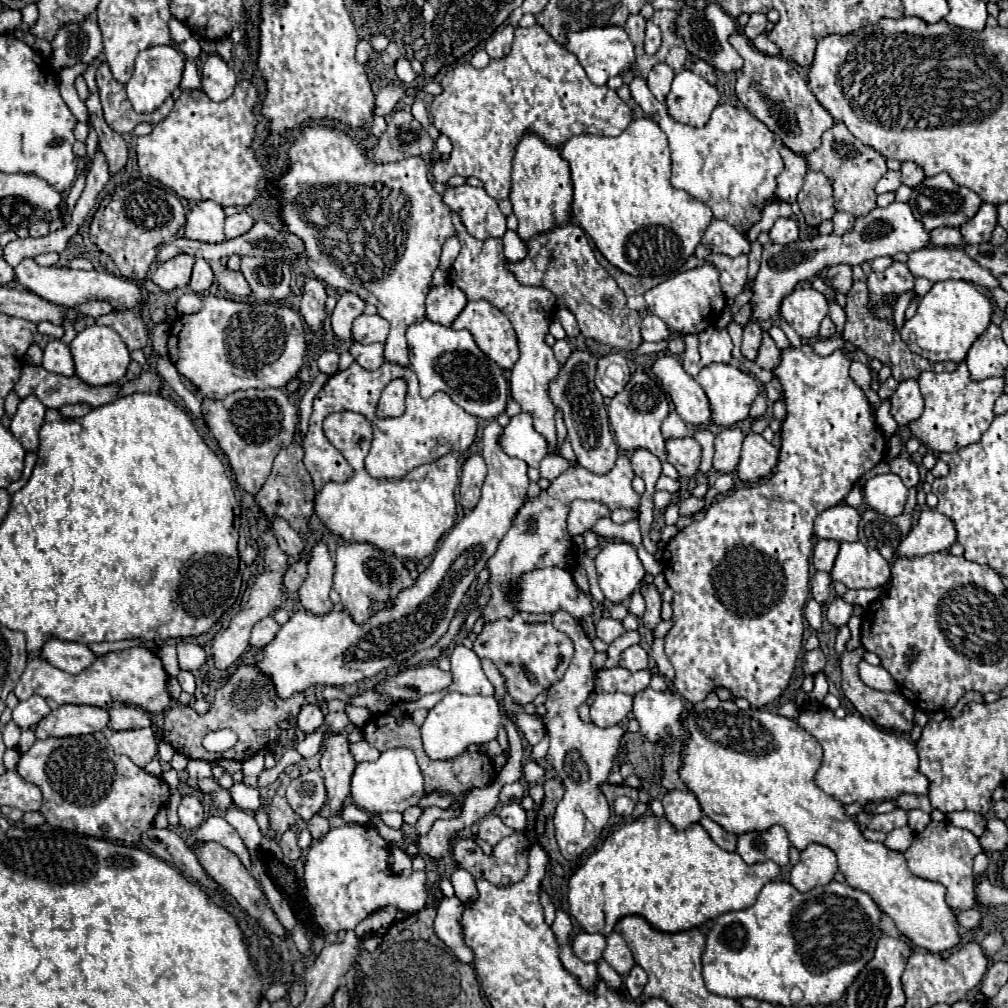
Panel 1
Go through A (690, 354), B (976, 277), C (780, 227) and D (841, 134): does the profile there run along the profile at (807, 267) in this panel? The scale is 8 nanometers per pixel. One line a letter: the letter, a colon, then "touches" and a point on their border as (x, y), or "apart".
A: apart
B: touches (919, 249)
C: touches (784, 244)
D: touches (867, 213)

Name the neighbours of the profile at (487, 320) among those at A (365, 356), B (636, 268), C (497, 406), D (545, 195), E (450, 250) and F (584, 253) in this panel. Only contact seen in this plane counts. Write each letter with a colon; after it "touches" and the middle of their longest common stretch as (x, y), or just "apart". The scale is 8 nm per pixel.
A: apart
B: apart
C: touches (480, 348)
D: apart
E: apart
F: apart

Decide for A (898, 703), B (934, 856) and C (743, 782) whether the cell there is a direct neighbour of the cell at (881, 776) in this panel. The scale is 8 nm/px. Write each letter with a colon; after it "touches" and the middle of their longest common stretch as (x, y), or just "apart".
A: touches (878, 725)
B: apart
C: touches (820, 766)

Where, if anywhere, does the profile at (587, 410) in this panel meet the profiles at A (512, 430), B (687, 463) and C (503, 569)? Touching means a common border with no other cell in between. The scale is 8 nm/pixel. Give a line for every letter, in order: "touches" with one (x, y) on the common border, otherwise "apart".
A: apart
B: apart
C: touches (594, 472)

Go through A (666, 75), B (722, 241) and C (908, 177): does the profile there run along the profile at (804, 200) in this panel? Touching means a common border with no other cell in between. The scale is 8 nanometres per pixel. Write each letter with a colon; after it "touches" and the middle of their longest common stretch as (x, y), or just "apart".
A: apart
B: apart
C: apart

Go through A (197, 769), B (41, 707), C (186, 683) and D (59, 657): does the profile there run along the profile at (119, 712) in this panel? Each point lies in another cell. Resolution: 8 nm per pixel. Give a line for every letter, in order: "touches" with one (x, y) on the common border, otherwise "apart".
A: apart
B: apart
C: apart
D: apart

